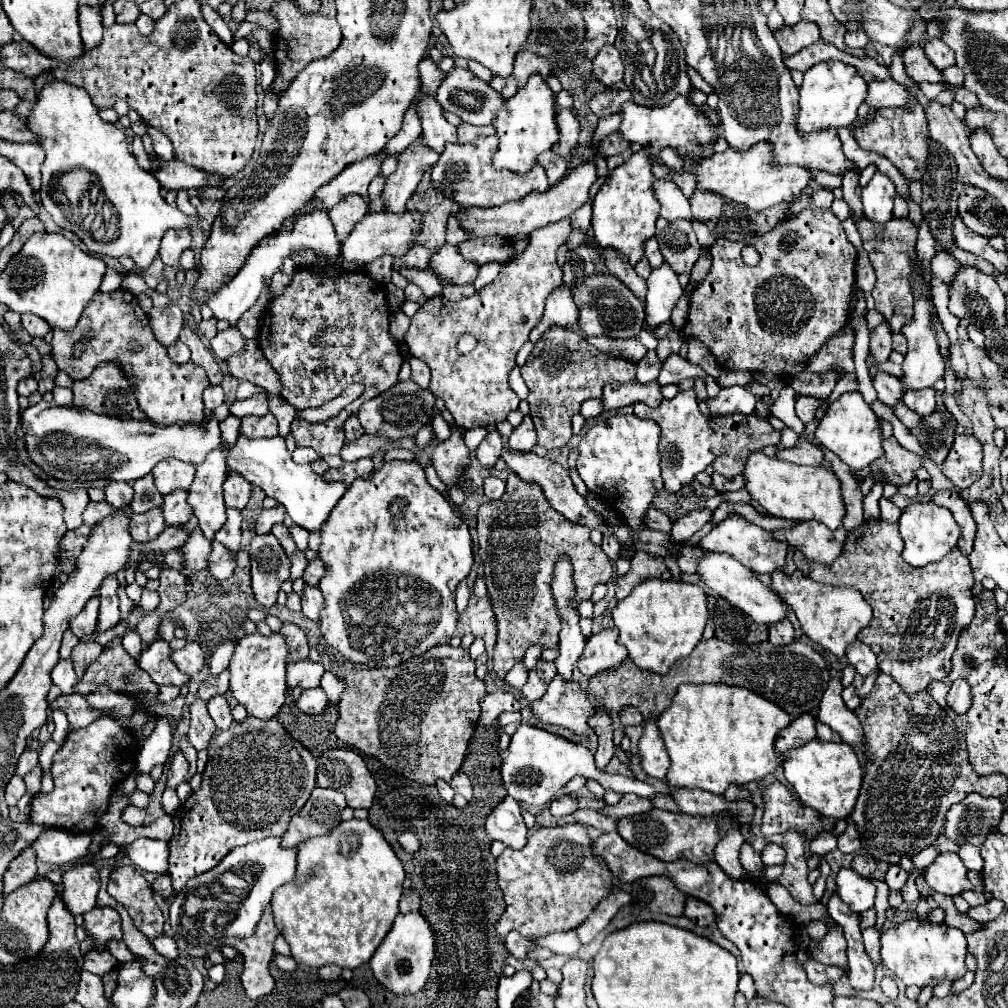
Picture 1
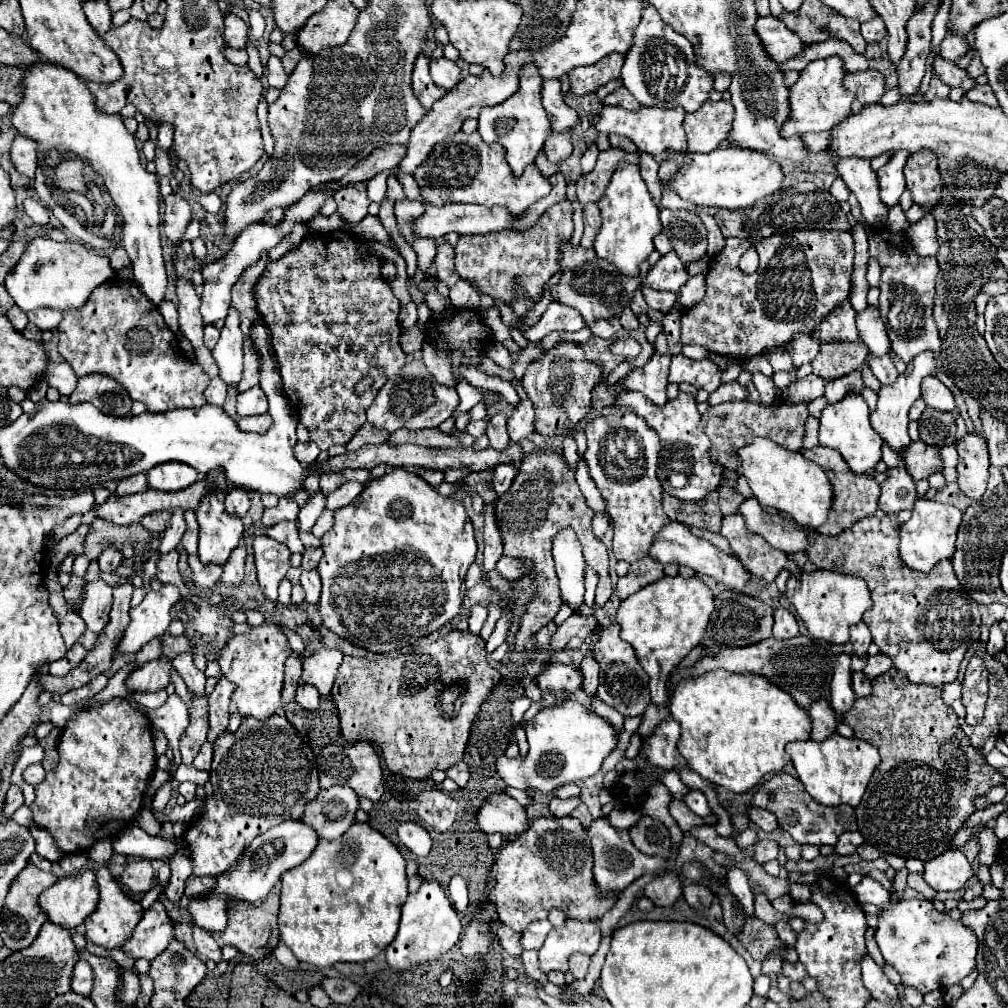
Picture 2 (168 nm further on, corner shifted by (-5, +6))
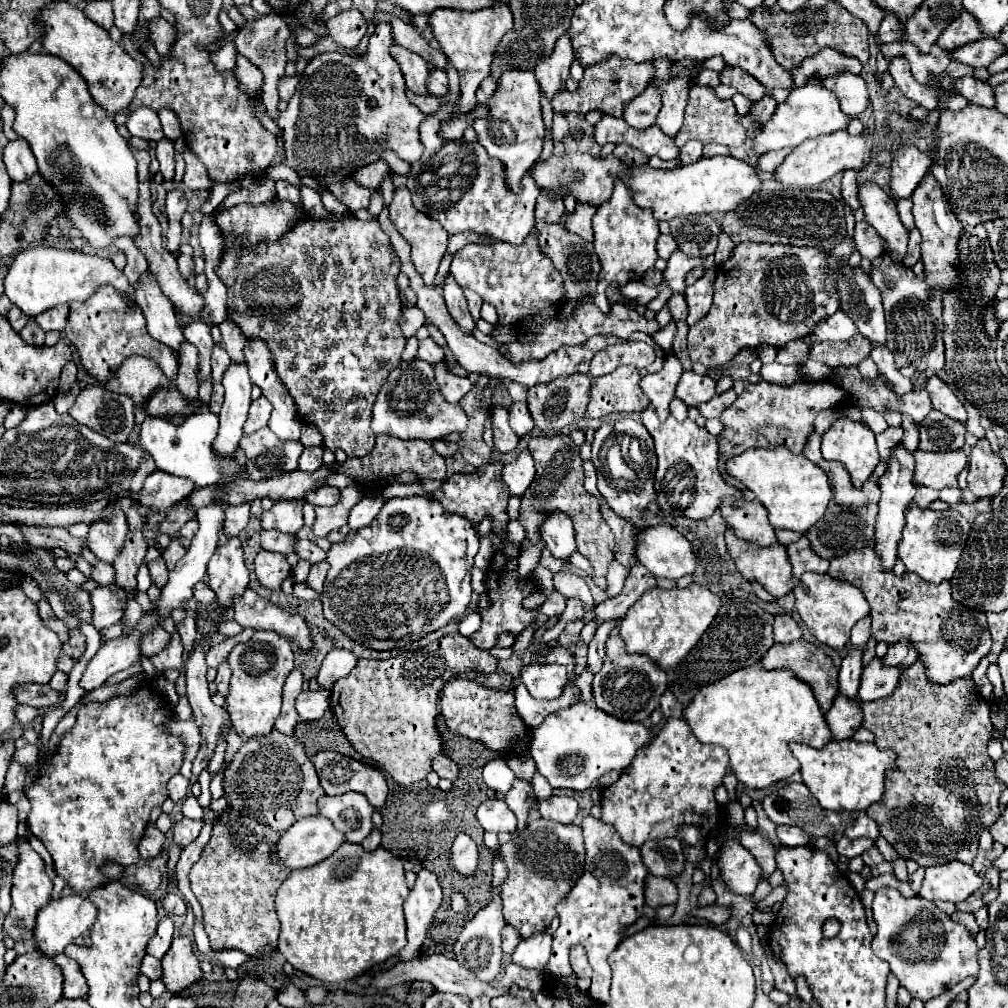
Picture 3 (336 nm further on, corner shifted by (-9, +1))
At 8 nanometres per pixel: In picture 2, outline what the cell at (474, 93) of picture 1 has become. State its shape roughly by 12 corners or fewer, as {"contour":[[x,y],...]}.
{"contour":[[444,57],[432,59],[430,75],[450,91],[460,81],[460,67]]}

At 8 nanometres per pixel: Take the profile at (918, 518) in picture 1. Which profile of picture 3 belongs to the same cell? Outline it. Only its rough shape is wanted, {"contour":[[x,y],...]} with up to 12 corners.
{"contour":[[952,508],[906,510],[908,572],[952,578],[970,524]]}

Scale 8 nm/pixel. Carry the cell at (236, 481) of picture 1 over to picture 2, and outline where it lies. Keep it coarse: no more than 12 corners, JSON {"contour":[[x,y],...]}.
{"contour":[[232,489],[224,509],[232,517],[244,517],[250,499],[248,491]]}

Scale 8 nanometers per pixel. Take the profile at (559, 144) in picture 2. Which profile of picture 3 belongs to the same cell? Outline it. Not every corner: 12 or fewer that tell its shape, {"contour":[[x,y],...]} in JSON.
{"contour":[[554,114],[552,140],[562,142],[570,134],[564,114]]}

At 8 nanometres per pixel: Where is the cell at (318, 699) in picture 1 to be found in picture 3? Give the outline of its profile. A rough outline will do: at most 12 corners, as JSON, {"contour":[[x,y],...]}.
{"contour":[[302,690],[296,698],[300,720],[322,718],[330,692]]}

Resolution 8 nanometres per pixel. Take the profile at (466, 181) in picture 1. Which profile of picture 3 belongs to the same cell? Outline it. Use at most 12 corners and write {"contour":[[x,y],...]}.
{"contour":[[447,105],[422,122],[414,206],[448,234],[522,244],[540,188],[506,184],[480,142],[440,138]]}

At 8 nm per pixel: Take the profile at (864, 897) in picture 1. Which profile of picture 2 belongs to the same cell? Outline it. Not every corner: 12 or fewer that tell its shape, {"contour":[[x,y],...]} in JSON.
{"contour":[[868,875],[874,937],[904,987],[928,993],[972,973],[974,931],[932,901],[900,899]]}

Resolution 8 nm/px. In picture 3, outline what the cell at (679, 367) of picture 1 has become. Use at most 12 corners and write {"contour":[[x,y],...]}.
{"contour":[[684,372],[676,396],[698,406],[716,396],[710,376]]}

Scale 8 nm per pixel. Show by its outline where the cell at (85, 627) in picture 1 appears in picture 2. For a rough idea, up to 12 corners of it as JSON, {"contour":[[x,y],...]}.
{"contour":[[102,579],[84,585],[80,617],[100,633],[108,623],[112,587]]}

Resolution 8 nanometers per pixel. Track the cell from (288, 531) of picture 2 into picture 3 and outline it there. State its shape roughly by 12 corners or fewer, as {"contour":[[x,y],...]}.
{"contour":[[262,530],[260,546],[270,552],[294,552],[296,536]]}

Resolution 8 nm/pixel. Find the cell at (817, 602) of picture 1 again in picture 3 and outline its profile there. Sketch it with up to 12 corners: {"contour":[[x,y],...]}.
{"contour":[[806,572],[796,610],[812,636],[842,650],[870,614],[860,588]]}

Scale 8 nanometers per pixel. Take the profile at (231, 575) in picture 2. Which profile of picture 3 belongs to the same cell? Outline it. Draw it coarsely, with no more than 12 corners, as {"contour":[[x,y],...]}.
{"contour":[[252,588],[234,600],[242,628],[274,630],[310,650],[302,616],[260,598]]}

